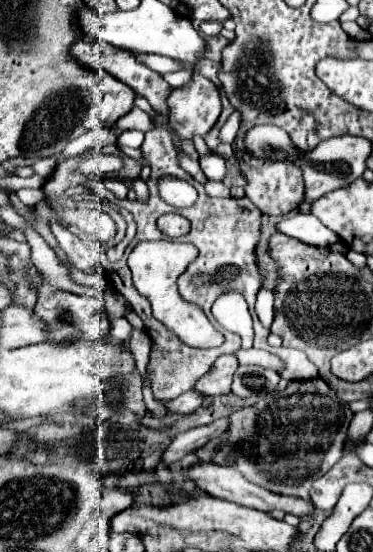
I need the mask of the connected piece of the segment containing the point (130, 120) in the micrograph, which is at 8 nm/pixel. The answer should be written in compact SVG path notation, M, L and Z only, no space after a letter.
M135 106L129 114L121 116L115 126L117 126L119 130L131 130L131 128L133 128L133 130L141 130L141 132L147 132L149 128L153 128L151 118L147 116L147 112L139 110L137 106Z

